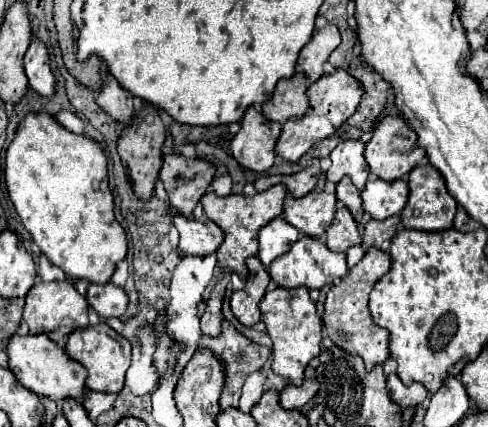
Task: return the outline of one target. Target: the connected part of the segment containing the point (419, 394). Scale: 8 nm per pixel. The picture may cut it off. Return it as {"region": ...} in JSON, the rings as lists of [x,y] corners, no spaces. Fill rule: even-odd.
{"region":[[[390,374],[388,376],[388,396],[392,398],[392,402],[396,402],[400,408],[408,408],[408,406],[418,406],[426,400],[428,390],[420,384],[402,384],[402,380],[398,378],[398,374]]]}

